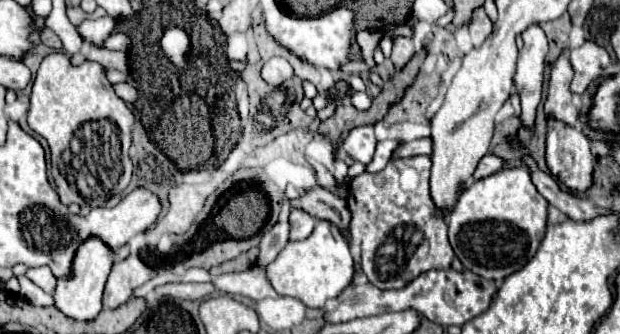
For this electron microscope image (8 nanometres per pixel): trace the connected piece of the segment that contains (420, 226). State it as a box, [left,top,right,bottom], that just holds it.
[346,155,454,289]

